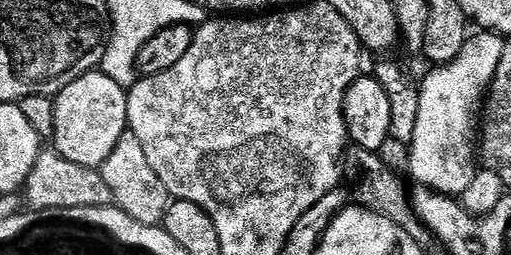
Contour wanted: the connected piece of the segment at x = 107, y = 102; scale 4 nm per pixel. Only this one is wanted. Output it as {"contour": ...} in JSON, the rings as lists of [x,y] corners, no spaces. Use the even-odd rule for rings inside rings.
{"contour":[[[102,71],[84,73],[74,83],[70,83],[54,98],[54,127],[51,140],[56,141],[55,152],[61,153],[70,163],[78,163],[82,167],[100,169],[110,159],[110,151],[118,147],[118,139],[129,132],[128,127],[128,95],[126,89],[105,75]]]}

